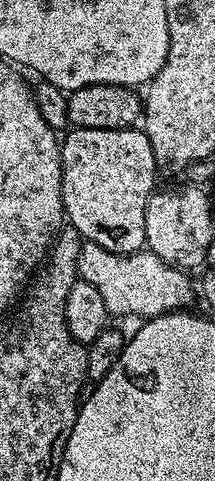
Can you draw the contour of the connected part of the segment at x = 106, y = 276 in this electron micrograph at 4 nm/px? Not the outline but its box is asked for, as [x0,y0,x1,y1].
[77,241,195,320]

